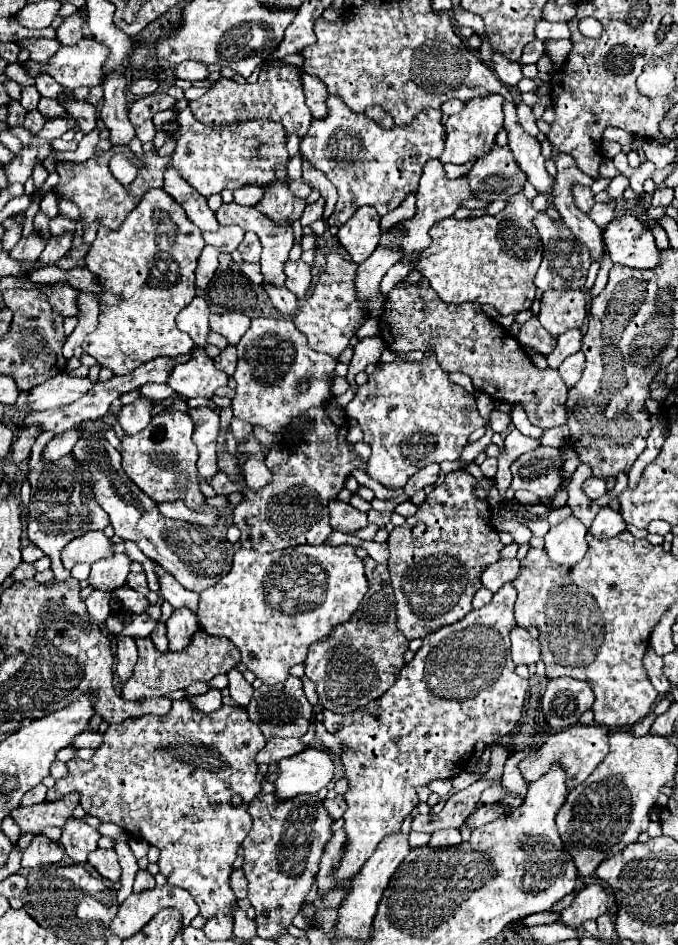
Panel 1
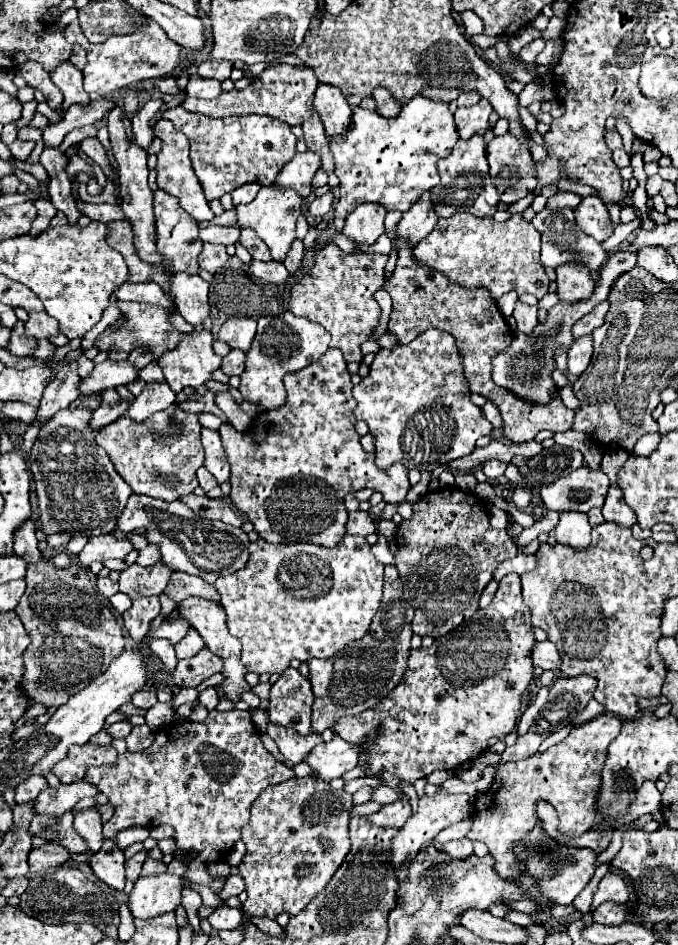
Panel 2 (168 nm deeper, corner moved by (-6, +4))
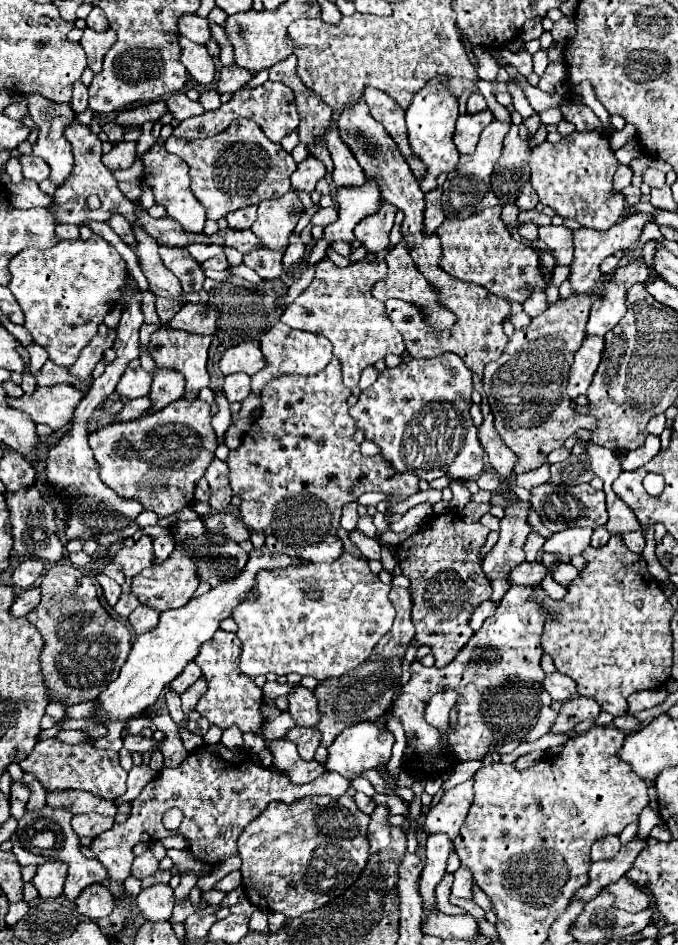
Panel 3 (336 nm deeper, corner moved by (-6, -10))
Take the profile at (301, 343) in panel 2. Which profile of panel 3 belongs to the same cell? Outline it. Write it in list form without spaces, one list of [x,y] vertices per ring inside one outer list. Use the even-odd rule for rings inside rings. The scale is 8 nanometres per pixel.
[[[277,322],[273,328],[269,328],[263,336],[261,336],[261,352],[267,360],[263,372],[257,372],[255,376],[251,376],[251,392],[255,396],[261,396],[261,390],[265,384],[269,384],[271,380],[275,380],[277,376],[289,376],[289,374],[297,374],[297,376],[313,376],[319,374],[333,358],[331,352],[331,342],[325,336],[319,334],[311,334],[311,332],[299,332],[295,328],[287,328],[283,322]]]

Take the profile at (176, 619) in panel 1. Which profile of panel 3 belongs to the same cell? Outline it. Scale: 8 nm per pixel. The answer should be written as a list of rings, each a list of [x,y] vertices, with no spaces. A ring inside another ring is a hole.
[[[191,660],[191,664],[187,664],[187,668],[171,682],[171,688],[181,694],[181,692],[185,692],[199,678],[201,678],[201,668],[195,664],[195,660]]]

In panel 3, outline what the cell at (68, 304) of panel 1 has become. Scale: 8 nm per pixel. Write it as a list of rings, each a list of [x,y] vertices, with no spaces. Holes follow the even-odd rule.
[[[93,236],[89,240],[81,240],[81,238],[63,240],[47,250],[27,248],[25,252],[19,252],[17,256],[11,258],[9,274],[11,274],[11,282],[7,284],[7,288],[13,292],[21,310],[25,312],[25,328],[31,332],[33,340],[49,352],[49,358],[65,368],[75,364],[81,350],[97,334],[97,328],[107,316],[107,312],[113,308],[115,302],[123,298],[127,288],[127,278],[129,278],[125,260],[101,236]]]

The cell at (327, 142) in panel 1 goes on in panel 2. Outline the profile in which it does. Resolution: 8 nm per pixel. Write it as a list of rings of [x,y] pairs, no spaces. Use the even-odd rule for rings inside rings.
[[[417,94],[403,106],[395,120],[383,120],[377,112],[355,106],[349,134],[331,138],[329,144],[335,158],[335,174],[339,178],[335,218],[345,218],[365,202],[407,212],[423,192],[439,184],[437,162],[451,154],[457,140],[459,134],[447,102],[429,100]]]

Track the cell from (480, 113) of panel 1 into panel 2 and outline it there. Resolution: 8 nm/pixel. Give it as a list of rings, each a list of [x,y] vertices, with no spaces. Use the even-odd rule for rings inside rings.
[[[479,100],[475,106],[457,108],[455,110],[455,124],[457,132],[463,140],[469,140],[475,132],[485,134],[489,128],[489,114],[493,112],[493,106],[487,100]]]

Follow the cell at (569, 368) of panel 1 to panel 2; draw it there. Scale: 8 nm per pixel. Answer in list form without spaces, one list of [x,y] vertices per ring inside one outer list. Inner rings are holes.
[[[591,334],[577,338],[573,342],[573,346],[569,348],[569,354],[567,354],[567,372],[579,376],[589,366],[591,354],[593,354],[593,338],[591,338]]]

